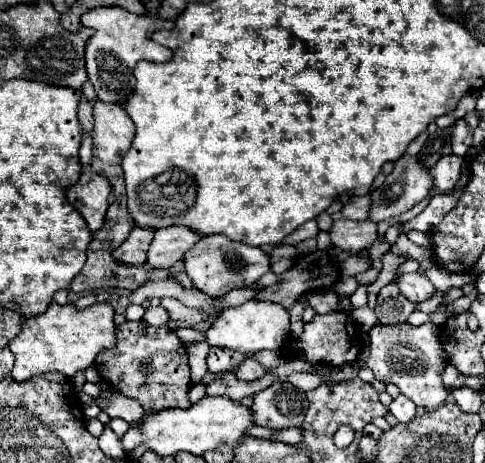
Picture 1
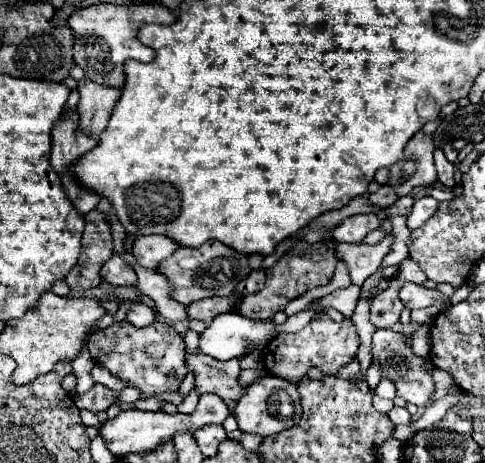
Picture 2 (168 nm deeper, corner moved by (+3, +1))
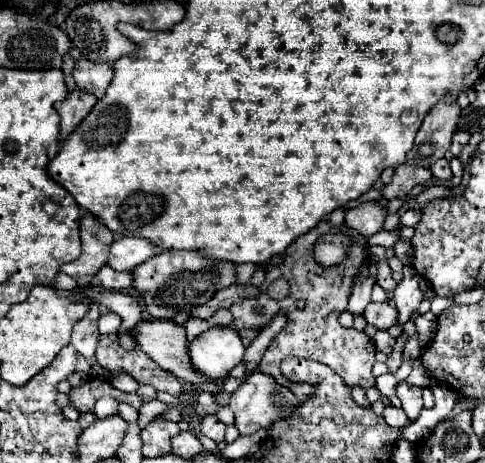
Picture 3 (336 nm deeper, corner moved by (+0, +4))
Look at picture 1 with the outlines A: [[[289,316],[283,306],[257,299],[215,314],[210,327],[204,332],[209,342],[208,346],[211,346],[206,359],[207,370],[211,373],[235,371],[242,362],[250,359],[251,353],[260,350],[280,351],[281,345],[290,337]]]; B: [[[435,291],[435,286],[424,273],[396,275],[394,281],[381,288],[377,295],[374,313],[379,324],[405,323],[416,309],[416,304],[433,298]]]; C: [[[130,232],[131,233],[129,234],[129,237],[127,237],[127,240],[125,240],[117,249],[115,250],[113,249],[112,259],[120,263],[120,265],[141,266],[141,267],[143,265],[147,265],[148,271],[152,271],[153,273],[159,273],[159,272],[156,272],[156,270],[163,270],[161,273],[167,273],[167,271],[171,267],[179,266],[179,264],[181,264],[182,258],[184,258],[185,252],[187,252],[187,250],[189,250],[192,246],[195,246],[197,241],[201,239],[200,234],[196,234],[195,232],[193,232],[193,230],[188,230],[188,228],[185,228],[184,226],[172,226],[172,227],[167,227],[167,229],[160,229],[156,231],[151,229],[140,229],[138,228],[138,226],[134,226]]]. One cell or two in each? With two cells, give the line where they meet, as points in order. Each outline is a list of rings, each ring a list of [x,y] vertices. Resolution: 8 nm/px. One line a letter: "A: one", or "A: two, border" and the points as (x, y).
A: two, border (211, 347), (226, 347), (250, 353)
B: two, border (395, 281), (400, 292), (415, 304)
C: two, border (155, 231), (145, 253), (146, 264)

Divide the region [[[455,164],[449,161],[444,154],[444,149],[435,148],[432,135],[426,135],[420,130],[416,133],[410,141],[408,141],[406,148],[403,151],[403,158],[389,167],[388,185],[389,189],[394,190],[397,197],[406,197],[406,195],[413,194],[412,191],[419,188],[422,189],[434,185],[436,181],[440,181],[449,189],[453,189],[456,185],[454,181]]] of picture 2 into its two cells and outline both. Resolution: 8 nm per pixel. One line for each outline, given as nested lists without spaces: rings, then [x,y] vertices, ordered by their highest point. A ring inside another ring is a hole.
[[[420,130],[403,151],[403,158],[389,167],[388,185],[397,197],[406,197],[412,191],[434,185],[437,181],[437,169],[433,158],[435,146],[432,135]]]
[[[435,148],[433,158],[437,169],[437,181],[447,188],[453,189],[456,185],[456,181],[454,181],[455,164],[446,157],[444,149]]]

